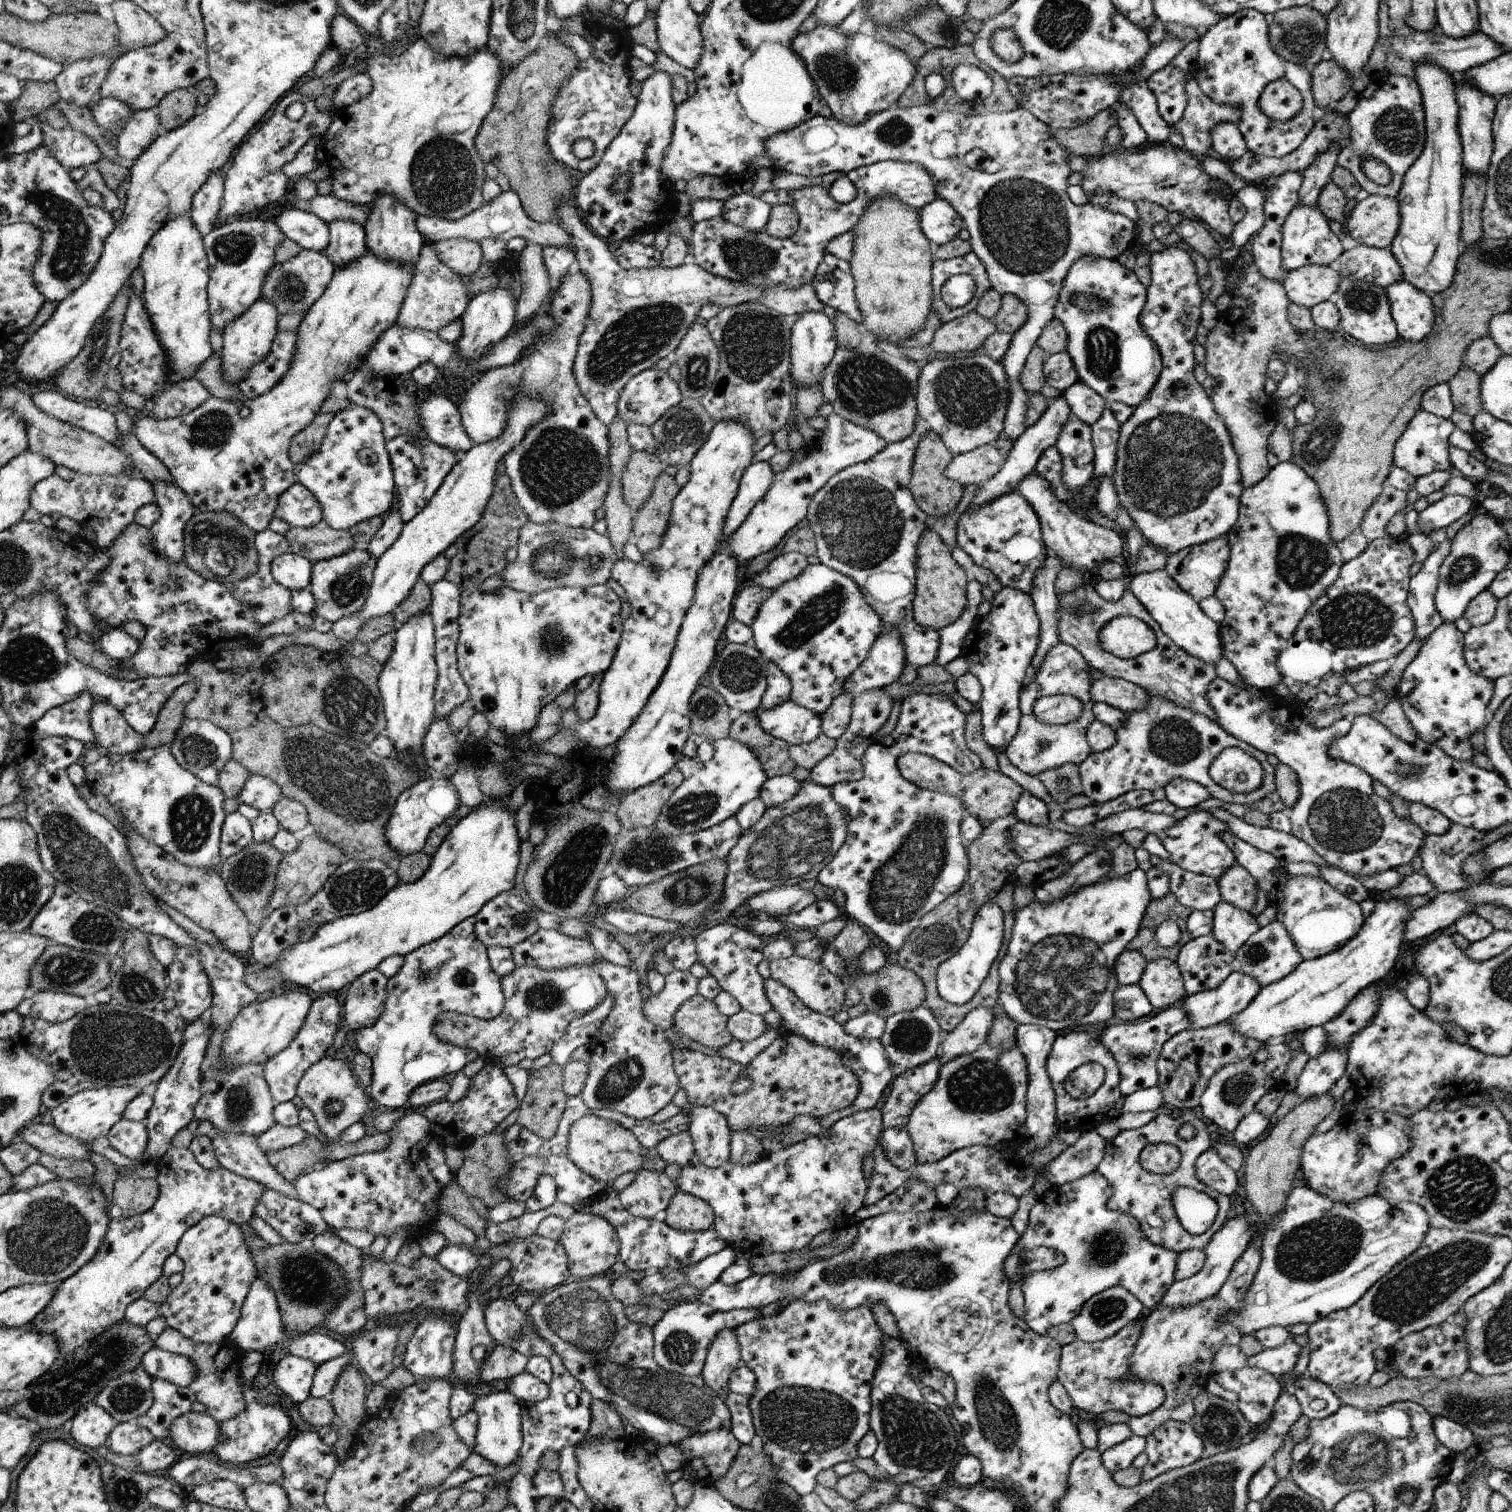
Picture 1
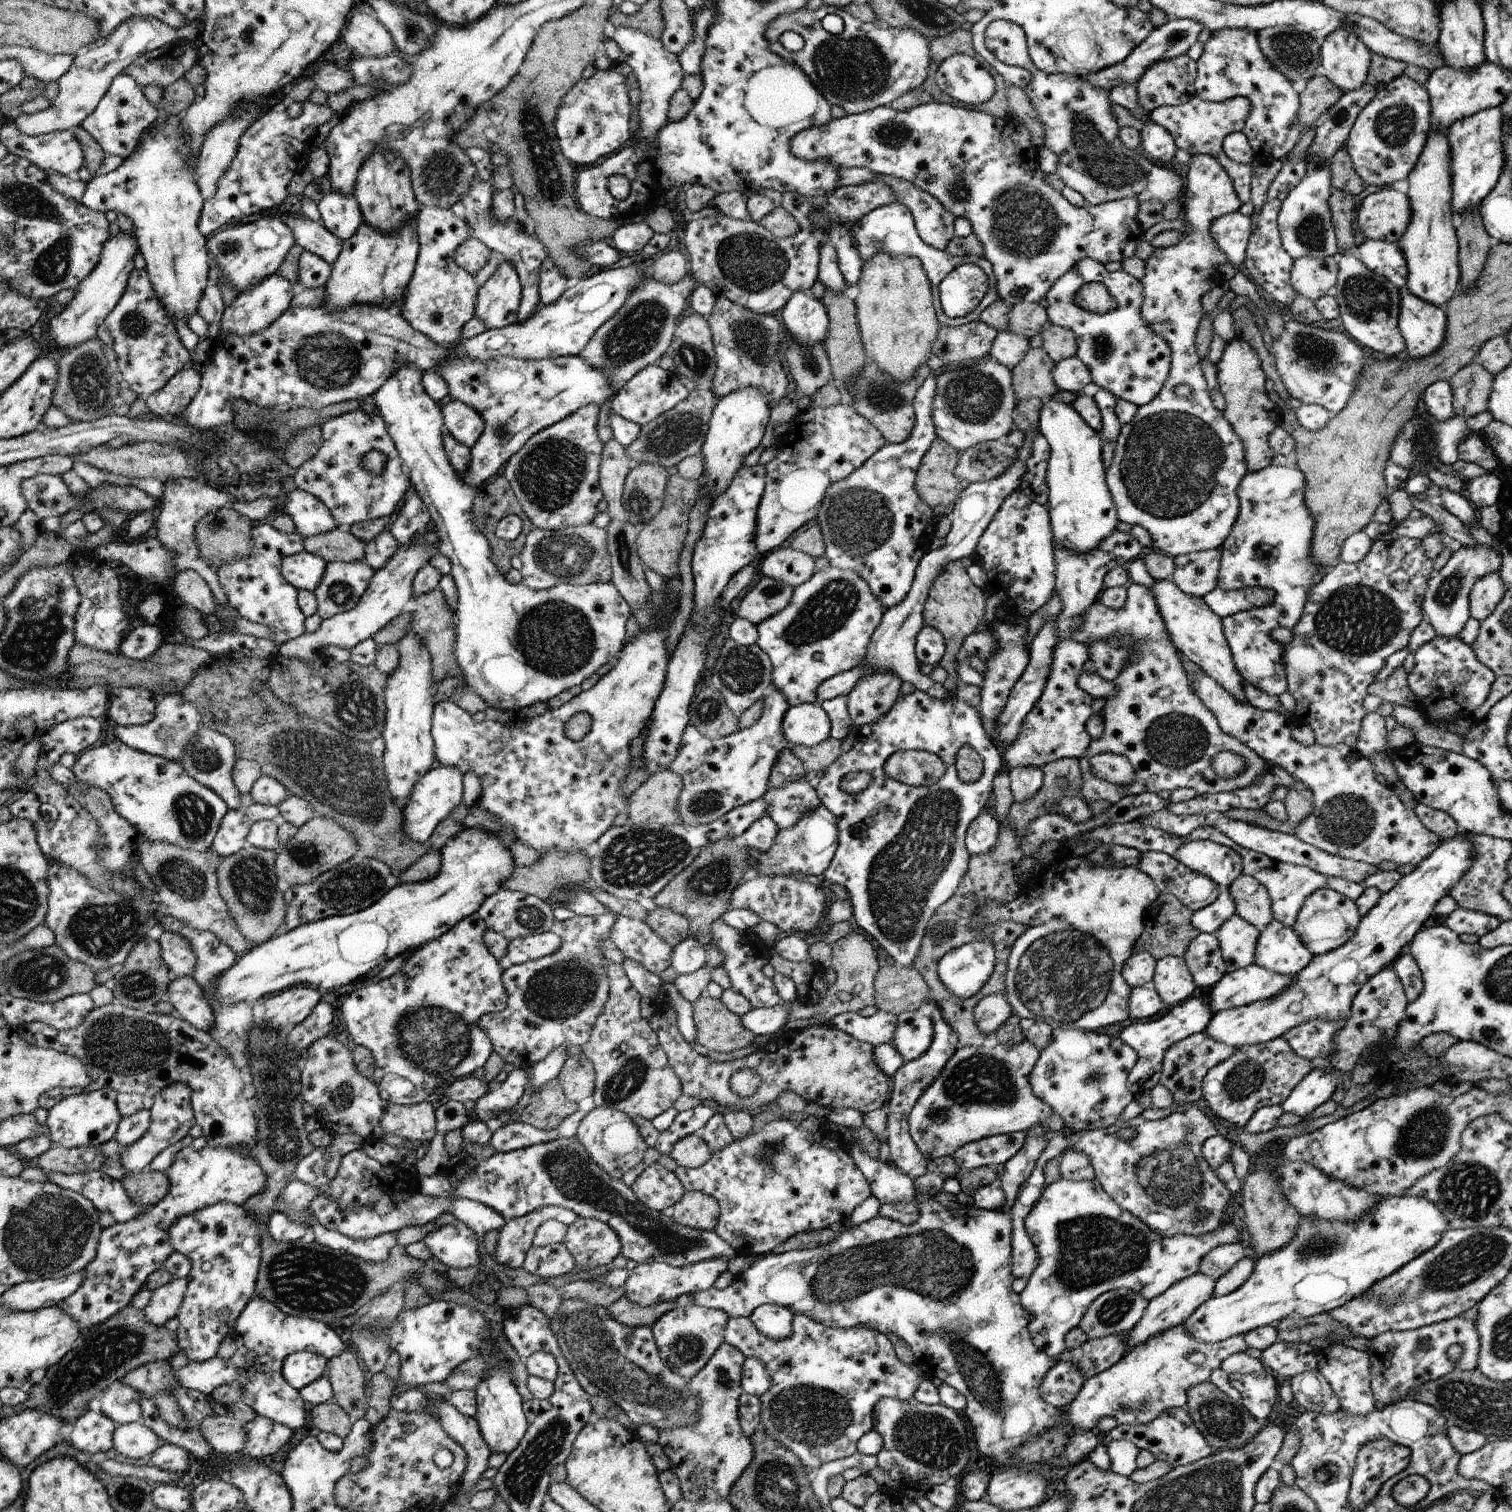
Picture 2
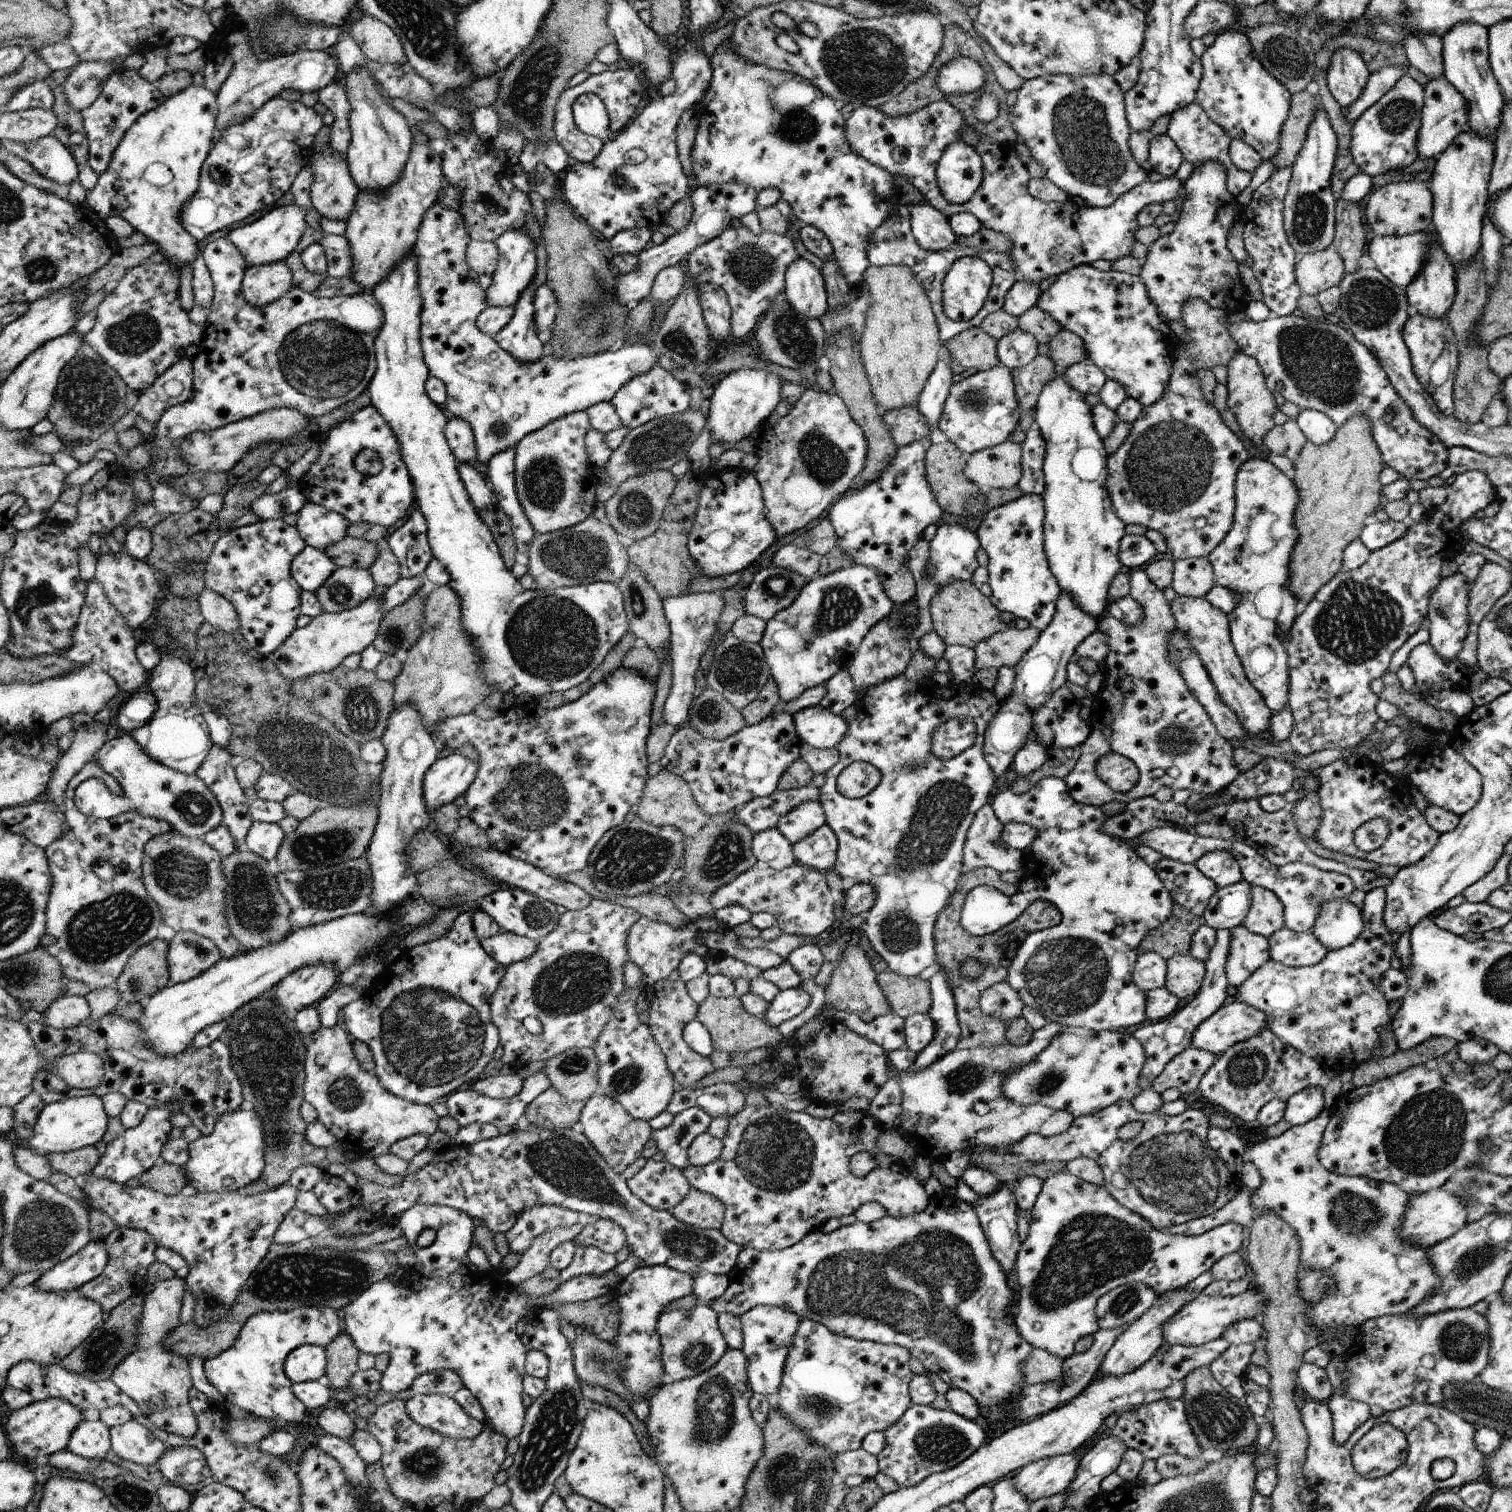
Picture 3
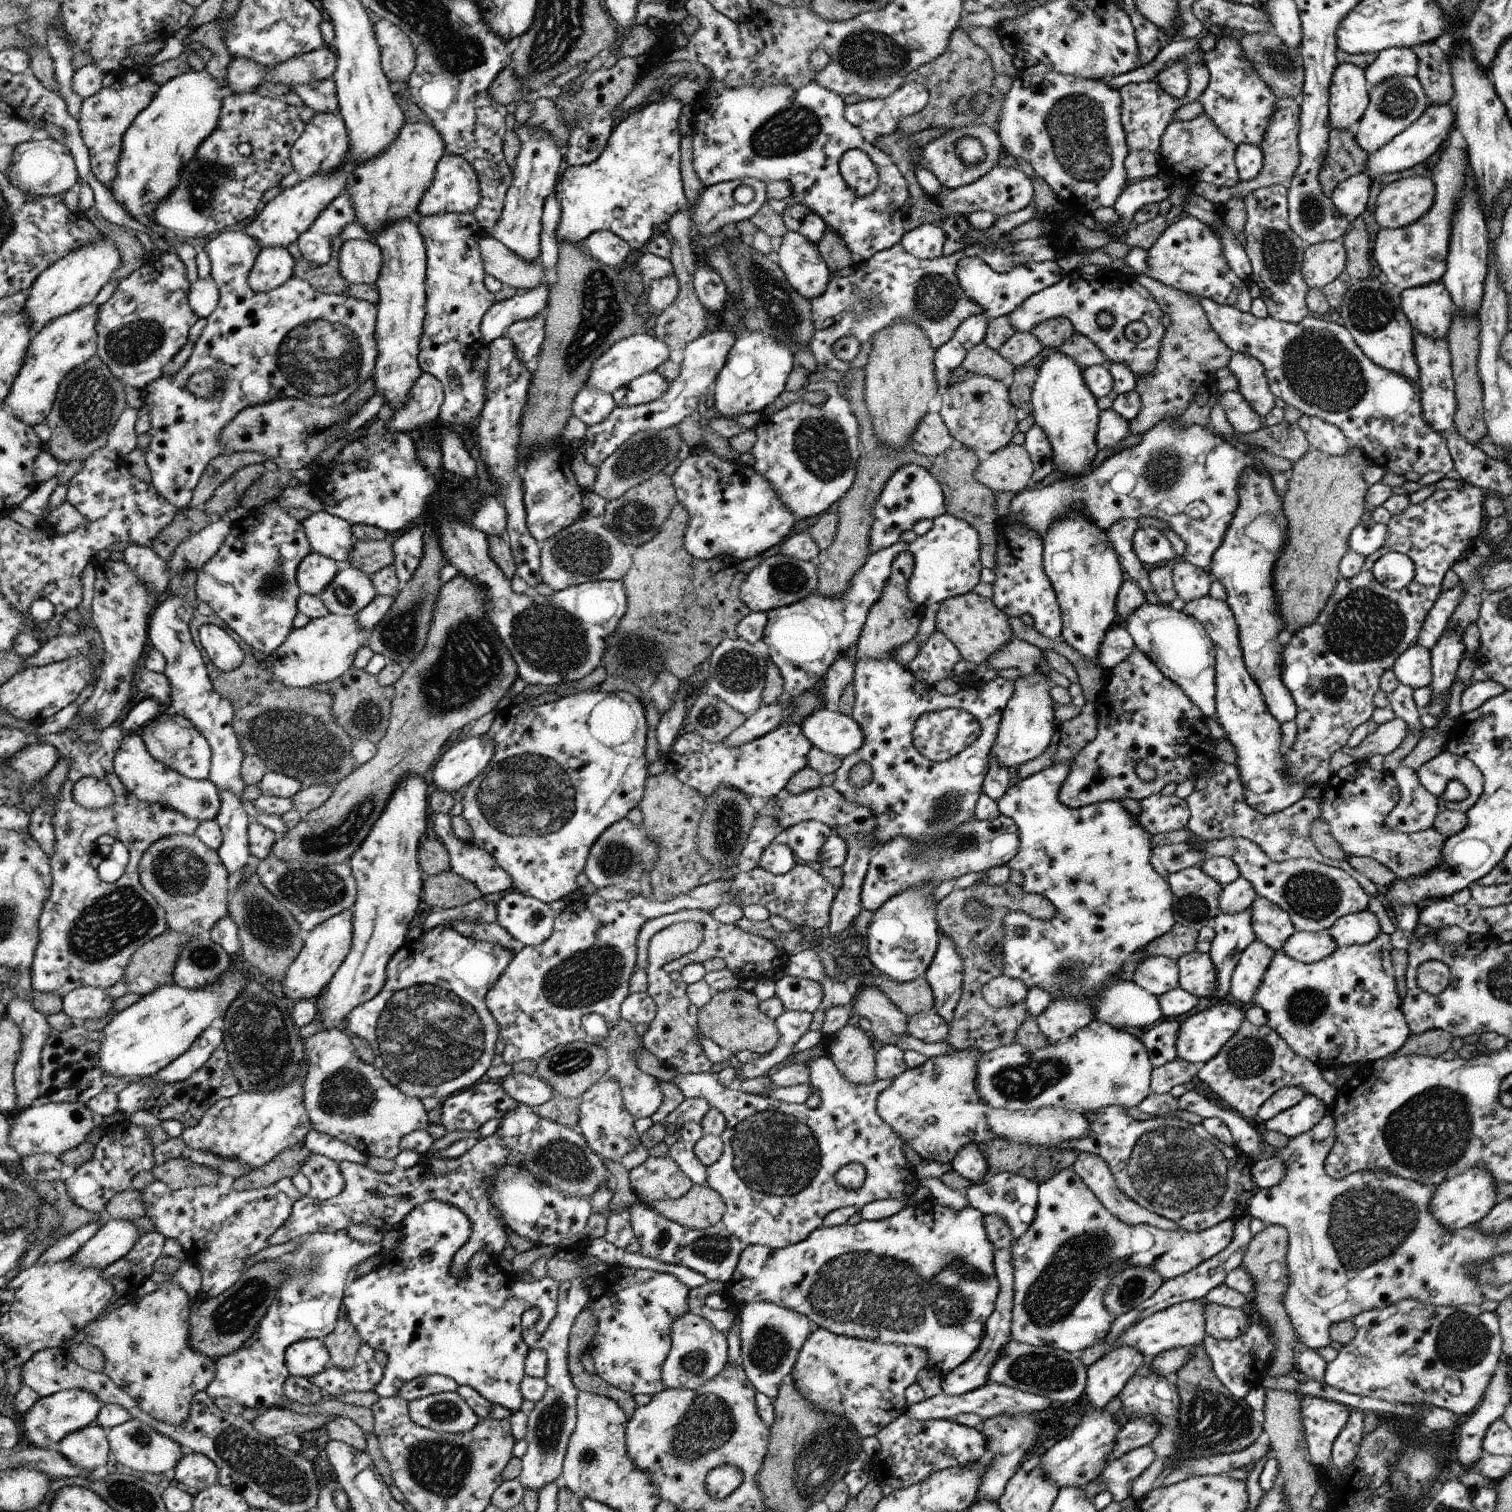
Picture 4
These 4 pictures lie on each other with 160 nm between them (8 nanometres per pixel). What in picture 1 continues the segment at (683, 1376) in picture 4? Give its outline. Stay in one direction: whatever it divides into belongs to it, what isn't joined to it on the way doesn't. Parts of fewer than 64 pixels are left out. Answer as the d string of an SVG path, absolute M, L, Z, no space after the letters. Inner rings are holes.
M700 1301L682 1302L670 1310L653 1326L653 1357L657 1364L669 1373L697 1377L702 1374L709 1348L720 1331L737 1329L761 1316L762 1309L734 1309L718 1311Z

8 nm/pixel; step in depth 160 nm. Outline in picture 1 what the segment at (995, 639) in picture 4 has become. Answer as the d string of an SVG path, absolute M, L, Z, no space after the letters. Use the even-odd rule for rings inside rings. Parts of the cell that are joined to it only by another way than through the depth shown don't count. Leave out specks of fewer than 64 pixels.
M926 529L922 544L917 546L916 595L913 600L914 620L922 626L939 628L952 624L962 614L966 606L966 571L952 557L951 550L934 529Z

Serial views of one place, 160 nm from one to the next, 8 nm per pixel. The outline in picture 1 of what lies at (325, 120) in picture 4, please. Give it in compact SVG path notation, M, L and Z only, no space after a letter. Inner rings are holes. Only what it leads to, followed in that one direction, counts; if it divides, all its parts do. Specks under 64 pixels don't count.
M334 221L329 224L329 246L324 253L341 269L365 254L365 229L352 221Z

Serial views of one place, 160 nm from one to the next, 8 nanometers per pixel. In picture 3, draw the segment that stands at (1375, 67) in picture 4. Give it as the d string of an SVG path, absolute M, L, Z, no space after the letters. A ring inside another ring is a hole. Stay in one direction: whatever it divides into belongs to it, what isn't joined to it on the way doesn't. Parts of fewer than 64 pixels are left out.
M1382 67L1378 72L1373 72L1367 80L1362 94L1352 101L1346 108L1341 108L1343 117L1353 123L1362 113L1376 104L1385 92L1388 92L1397 80L1404 74L1408 67Z

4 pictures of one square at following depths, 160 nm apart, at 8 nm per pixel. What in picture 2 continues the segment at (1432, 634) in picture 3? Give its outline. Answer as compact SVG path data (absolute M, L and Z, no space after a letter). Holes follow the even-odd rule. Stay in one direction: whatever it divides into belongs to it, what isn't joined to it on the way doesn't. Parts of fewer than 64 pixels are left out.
M1477 543L1474 547L1462 545L1452 553L1450 560L1438 571L1434 572L1428 581L1428 586L1423 600L1424 618L1430 621L1438 635L1456 636L1460 634L1469 613L1469 594L1477 580L1485 574L1496 573L1501 567L1501 554L1494 547Z

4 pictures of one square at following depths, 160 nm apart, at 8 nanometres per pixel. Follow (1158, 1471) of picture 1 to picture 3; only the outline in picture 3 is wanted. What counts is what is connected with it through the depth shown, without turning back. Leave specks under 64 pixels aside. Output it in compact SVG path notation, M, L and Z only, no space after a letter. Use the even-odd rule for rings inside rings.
M1162 1399L1121 1414L1110 1436L1116 1437L1128 1449L1136 1449L1145 1459L1151 1458L1154 1461L1162 1455L1174 1453L1189 1459L1197 1459L1204 1452L1189 1426L1183 1399Z

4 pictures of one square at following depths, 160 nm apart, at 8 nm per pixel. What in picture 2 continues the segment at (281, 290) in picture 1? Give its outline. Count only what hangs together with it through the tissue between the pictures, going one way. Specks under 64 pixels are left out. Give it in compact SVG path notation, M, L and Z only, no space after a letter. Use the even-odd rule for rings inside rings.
M302 251L299 256L297 277L302 289L324 287L332 274L332 266L316 254Z

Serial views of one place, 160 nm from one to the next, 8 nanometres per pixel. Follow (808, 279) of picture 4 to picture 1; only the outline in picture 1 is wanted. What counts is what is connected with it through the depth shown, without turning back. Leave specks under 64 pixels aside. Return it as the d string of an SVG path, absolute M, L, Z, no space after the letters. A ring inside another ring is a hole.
M810 311L800 315L792 325L792 352L790 352L790 374L799 387L812 387L820 383L838 348L836 325L824 312Z

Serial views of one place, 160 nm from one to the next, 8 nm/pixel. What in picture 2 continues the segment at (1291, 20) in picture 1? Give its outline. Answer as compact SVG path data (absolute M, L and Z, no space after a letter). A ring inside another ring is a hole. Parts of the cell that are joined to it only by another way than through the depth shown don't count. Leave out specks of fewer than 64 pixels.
M1275 26L1257 31L1264 56L1292 82L1310 80L1321 65L1320 41L1293 26Z

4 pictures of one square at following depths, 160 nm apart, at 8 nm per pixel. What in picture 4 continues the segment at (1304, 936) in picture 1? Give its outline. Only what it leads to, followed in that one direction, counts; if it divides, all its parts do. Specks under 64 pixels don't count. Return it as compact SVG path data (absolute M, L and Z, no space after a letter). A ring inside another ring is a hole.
M1366 910L1341 916L1326 932L1338 947L1349 947L1368 944L1380 931L1378 917Z

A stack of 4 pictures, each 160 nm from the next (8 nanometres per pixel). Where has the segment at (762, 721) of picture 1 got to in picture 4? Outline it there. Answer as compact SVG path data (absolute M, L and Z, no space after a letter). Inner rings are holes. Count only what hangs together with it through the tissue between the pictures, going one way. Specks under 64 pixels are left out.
M826 707L809 714L801 722L801 729L814 747L841 759L864 744L861 726L852 716Z

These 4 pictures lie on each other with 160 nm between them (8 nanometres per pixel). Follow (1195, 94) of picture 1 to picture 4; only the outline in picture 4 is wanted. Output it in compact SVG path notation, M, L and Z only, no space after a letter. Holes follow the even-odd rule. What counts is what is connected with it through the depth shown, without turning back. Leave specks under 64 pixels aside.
M1203 112L1189 121L1172 121L1169 124L1159 144L1159 166L1169 170L1175 176L1175 182L1184 180L1191 186L1197 182L1208 182L1228 188L1240 181L1235 165L1236 149L1237 144L1230 142Z

